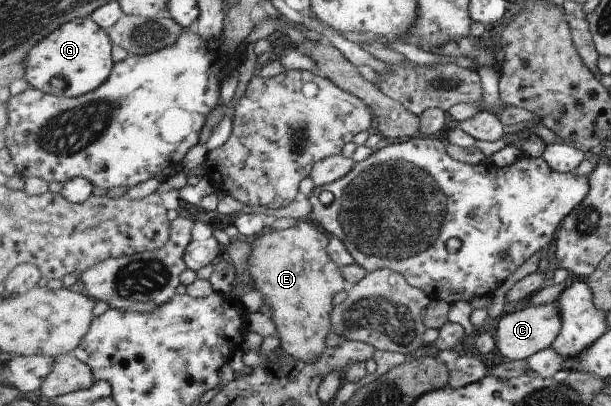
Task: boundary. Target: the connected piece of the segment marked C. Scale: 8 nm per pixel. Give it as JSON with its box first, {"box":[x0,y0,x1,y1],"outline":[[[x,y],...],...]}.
{"box":[494,301,563,360],"outline":[[[557,301],[539,306],[531,306],[505,311],[500,316],[494,342],[499,353],[506,359],[527,360],[539,351],[545,350],[553,345],[561,332],[563,319]]]}

